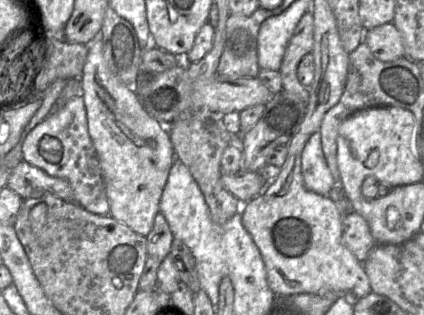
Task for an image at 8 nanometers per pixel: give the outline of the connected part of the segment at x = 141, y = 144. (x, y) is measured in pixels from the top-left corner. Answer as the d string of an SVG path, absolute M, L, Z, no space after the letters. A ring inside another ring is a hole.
M102 33L89 42L80 77L88 133L99 159L109 202L109 215L146 237L159 212L159 202L175 154L170 135L142 106L136 93L112 74L103 56Z

